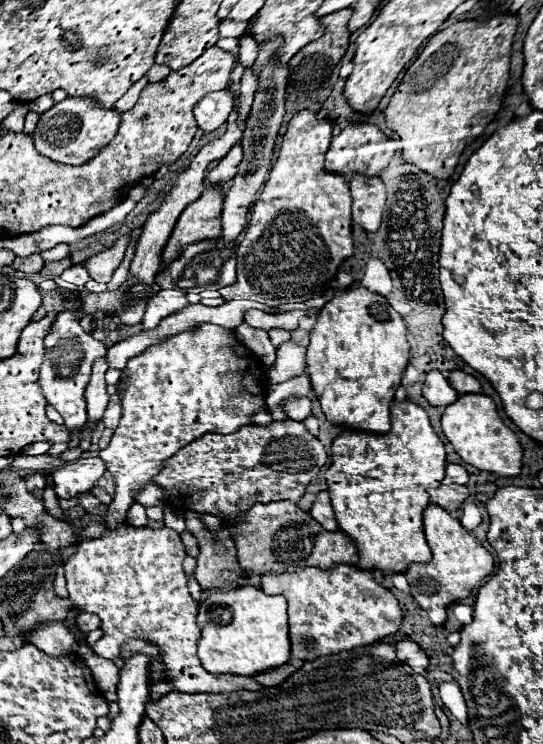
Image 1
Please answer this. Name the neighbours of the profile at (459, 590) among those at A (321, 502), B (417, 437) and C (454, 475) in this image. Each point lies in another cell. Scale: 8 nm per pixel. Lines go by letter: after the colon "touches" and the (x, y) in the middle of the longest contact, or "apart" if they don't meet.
A: apart
B: touches (426, 541)
C: apart

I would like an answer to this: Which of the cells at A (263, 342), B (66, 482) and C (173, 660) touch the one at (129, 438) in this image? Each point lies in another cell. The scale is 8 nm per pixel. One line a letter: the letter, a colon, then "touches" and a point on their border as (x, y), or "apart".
A: touches (259, 358)
B: touches (102, 459)
C: touches (115, 527)

